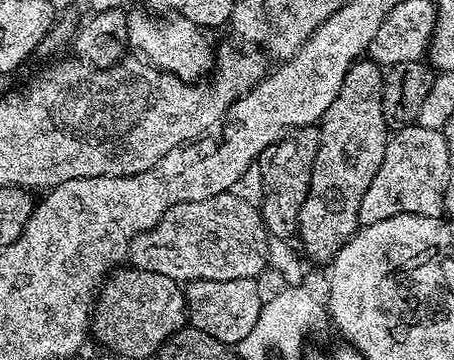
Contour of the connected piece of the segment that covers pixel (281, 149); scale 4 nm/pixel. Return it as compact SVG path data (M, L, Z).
M300 129L296 130L296 136L292 136L292 140L286 138L284 144L284 138L280 139L276 145L268 147L258 157L256 174L258 170L259 176L262 177L260 213L267 231L275 239L289 239L298 229L300 208L304 208L304 200L308 196L314 153L317 150L317 137L305 129Z

